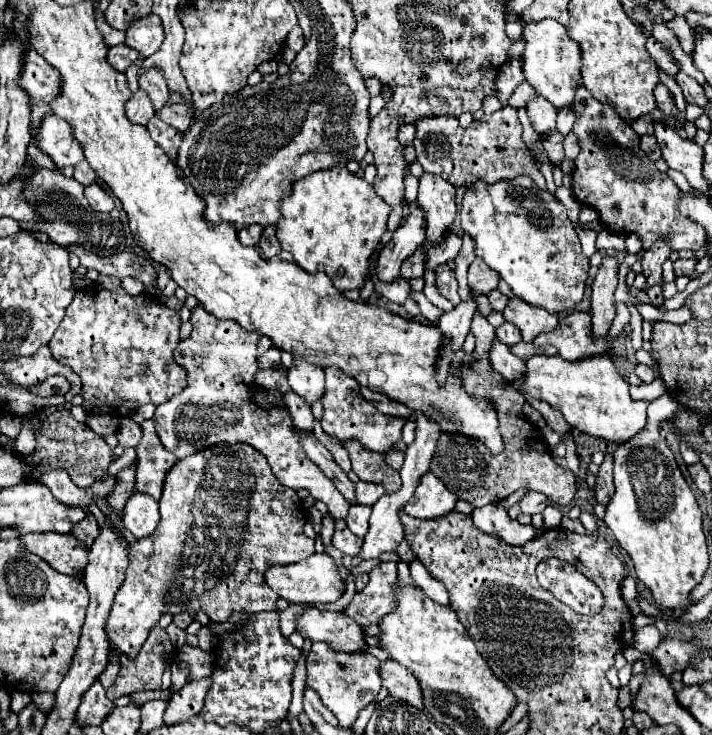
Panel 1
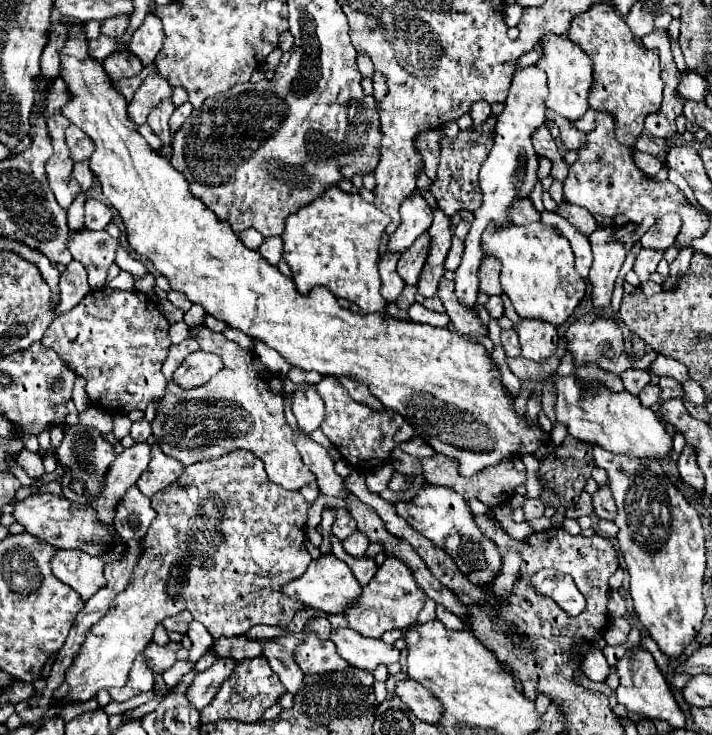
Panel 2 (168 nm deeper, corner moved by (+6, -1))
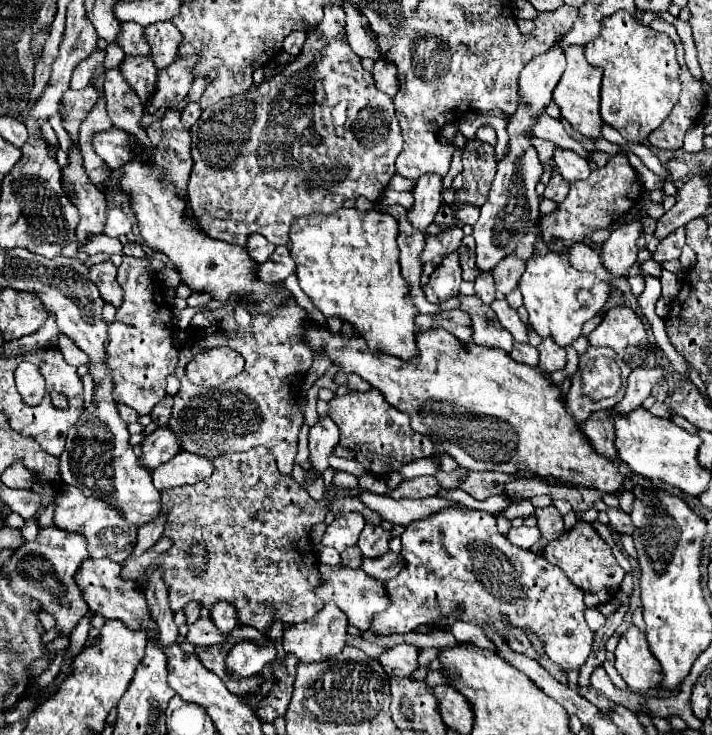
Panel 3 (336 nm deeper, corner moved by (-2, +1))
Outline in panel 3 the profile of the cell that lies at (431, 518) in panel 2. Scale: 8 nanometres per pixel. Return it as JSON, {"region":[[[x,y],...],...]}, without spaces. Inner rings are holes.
{"region":[[[460,505],[438,511],[426,521],[416,521],[408,525],[402,535],[402,557],[406,559],[406,567],[398,577],[386,581],[390,607],[374,617],[370,627],[372,633],[408,633],[418,625],[432,623],[432,609],[452,609],[458,611],[458,619],[462,621],[478,627],[490,625],[504,641],[508,641],[508,629],[512,627],[518,627],[522,633],[532,631],[544,645],[546,655],[564,671],[580,669],[588,659],[594,633],[584,619],[586,605],[582,589],[576,587],[562,573],[562,569],[550,565],[542,555],[534,555],[530,549],[520,549],[508,543],[508,539],[498,533],[494,515]]]}

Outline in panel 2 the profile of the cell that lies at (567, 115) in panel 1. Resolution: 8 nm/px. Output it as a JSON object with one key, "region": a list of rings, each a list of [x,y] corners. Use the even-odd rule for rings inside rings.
{"region":[[[588,109],[588,111],[586,111],[586,115],[582,115],[582,119],[576,119],[572,125],[574,125],[574,127],[578,127],[580,131],[584,131],[584,133],[592,131],[592,129],[594,129],[594,111],[592,111],[592,109]]]}

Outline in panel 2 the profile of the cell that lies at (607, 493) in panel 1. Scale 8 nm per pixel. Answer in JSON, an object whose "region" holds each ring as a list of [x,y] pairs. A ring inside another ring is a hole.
{"region":[[[600,485],[598,491],[592,495],[592,505],[594,505],[594,513],[600,519],[614,519],[616,517],[616,505],[614,505],[614,497],[610,493],[608,485]]]}

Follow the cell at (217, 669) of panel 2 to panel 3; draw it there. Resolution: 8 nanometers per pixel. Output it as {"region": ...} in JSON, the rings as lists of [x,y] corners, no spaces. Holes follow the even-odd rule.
{"region":[[[270,639],[266,645],[254,645],[254,641],[240,641],[228,653],[226,665],[236,679],[252,677],[264,669],[264,665],[276,659],[276,643]]]}

